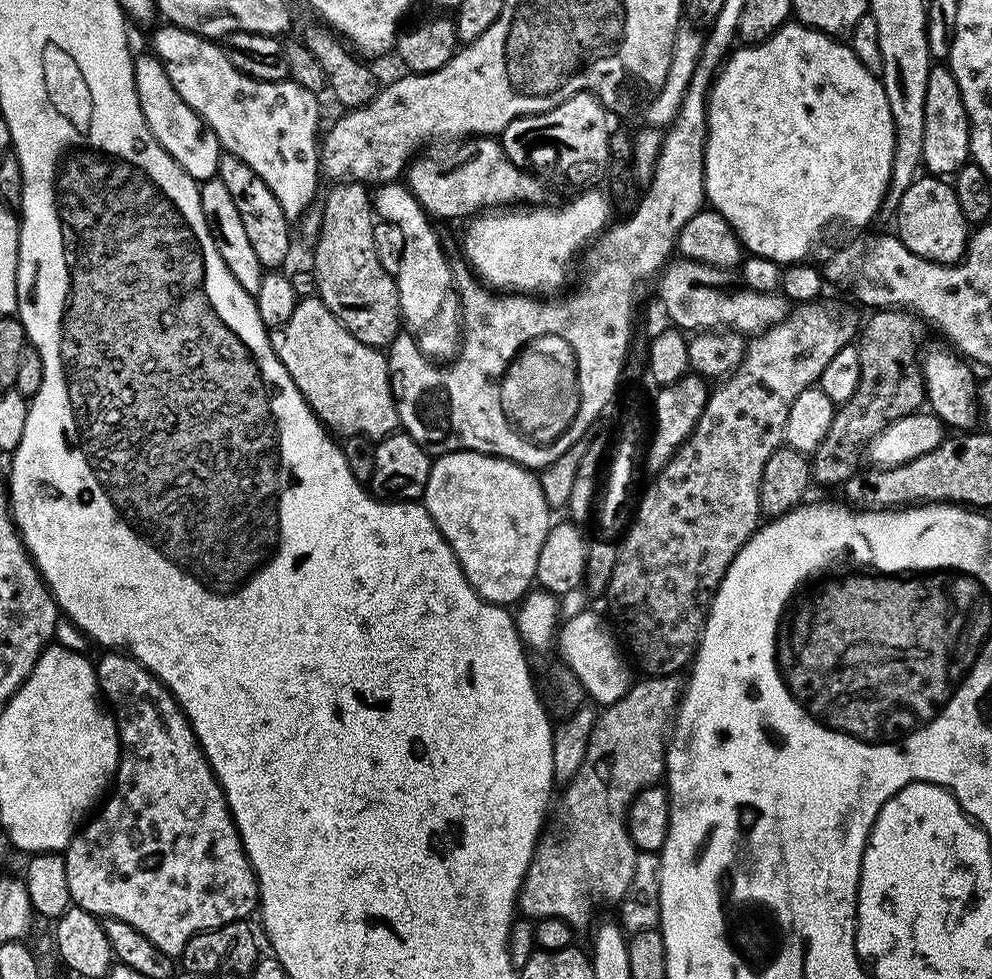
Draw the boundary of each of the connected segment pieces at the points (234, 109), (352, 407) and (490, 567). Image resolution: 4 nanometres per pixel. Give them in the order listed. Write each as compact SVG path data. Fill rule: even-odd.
M165 23L163 27L153 34L151 51L162 62L174 90L178 90L178 98L182 98L186 106L199 114L207 128L216 135L216 141L224 152L234 154L234 158L242 158L242 162L246 162L246 166L250 166L250 170L254 170L254 174L258 174L258 178L270 186L274 198L278 198L282 206L282 214L286 214L289 222L299 221L304 212L313 207L316 183L322 180L318 147L320 104L316 101L319 100L317 93L298 86L290 79L256 80L253 76L242 74L242 70L238 70L234 62L226 58L219 43L170 23Z
M319 296L297 299L294 314L290 314L290 322L286 322L281 328L271 329L270 335L278 362L286 366L286 374L294 378L294 386L298 386L302 398L311 406L312 413L325 429L333 433L341 432L341 437L344 438L366 436L373 442L397 431L396 399L392 397L387 355L381 349L367 348L362 342L358 342L358 338L354 338L354 334L350 334L350 330L346 330L346 326L342 326L342 322L338 322L334 314L330 314Z
M446 452L433 459L422 503L450 550L454 550L470 586L481 598L501 606L512 606L524 599L533 587L538 554L550 527L550 509L546 498L542 498L542 486L535 471L501 456L487 456L485 452Z

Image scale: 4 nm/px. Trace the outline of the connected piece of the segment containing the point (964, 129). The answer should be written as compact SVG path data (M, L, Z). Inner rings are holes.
M933 63L930 78L926 81L926 126L922 145L923 167L933 176L951 177L963 164L969 163L970 122L966 114L966 102L962 102L962 90L954 82L954 74L947 63Z

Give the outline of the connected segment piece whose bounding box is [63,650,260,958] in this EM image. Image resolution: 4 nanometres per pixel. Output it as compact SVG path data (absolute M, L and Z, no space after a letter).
M108 650L103 654L105 656L100 661L97 659L94 664L96 683L100 686L103 699L107 703L108 700L112 703L110 711L116 717L116 732L120 735L120 765L116 767L114 787L107 799L103 801L104 809L102 809L103 804L99 809L100 817L97 820L89 819L83 825L82 830L77 831L76 835L72 837L72 841L68 843L68 847L63 853L66 862L66 882L70 885L70 898L75 907L91 912L97 918L130 922L130 926L134 926L134 930L146 934L148 941L154 946L158 946L158 950L162 950L162 954L180 958L183 957L186 942L194 934L198 934L202 930L226 926L226 922L248 920L251 912L253 915L257 911L260 889L256 882L256 872L252 869L252 863L249 862L246 850L242 846L242 838L236 829L236 823L232 817L232 811L228 808L224 792L220 789L220 783L216 781L216 775L208 765L208 759L200 749L188 717L180 711L179 704L172 697L172 691L153 672L147 672L139 662L123 651Z

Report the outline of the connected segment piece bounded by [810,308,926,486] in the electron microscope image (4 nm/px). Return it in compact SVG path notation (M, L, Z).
M884 308L879 311L869 318L865 328L863 325L858 336L858 390L854 390L854 398L836 408L836 416L830 422L830 430L826 430L826 438L822 438L815 452L811 453L812 479L817 485L843 485L861 467L860 456L862 460L862 453L871 440L883 428L898 418L909 416L925 403L924 376L920 372L918 359L920 343L924 340L925 321L916 313L899 308Z

